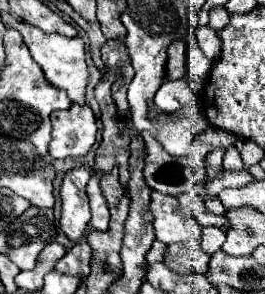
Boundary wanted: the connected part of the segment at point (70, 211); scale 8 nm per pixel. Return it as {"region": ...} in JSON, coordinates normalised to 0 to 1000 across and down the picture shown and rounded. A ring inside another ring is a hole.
{"region":[[[332,561],[272,575],[249,588],[234,616],[234,745],[226,772],[264,820],[294,820],[317,806],[340,752],[340,704],[325,670],[325,629],[347,582]]]}

